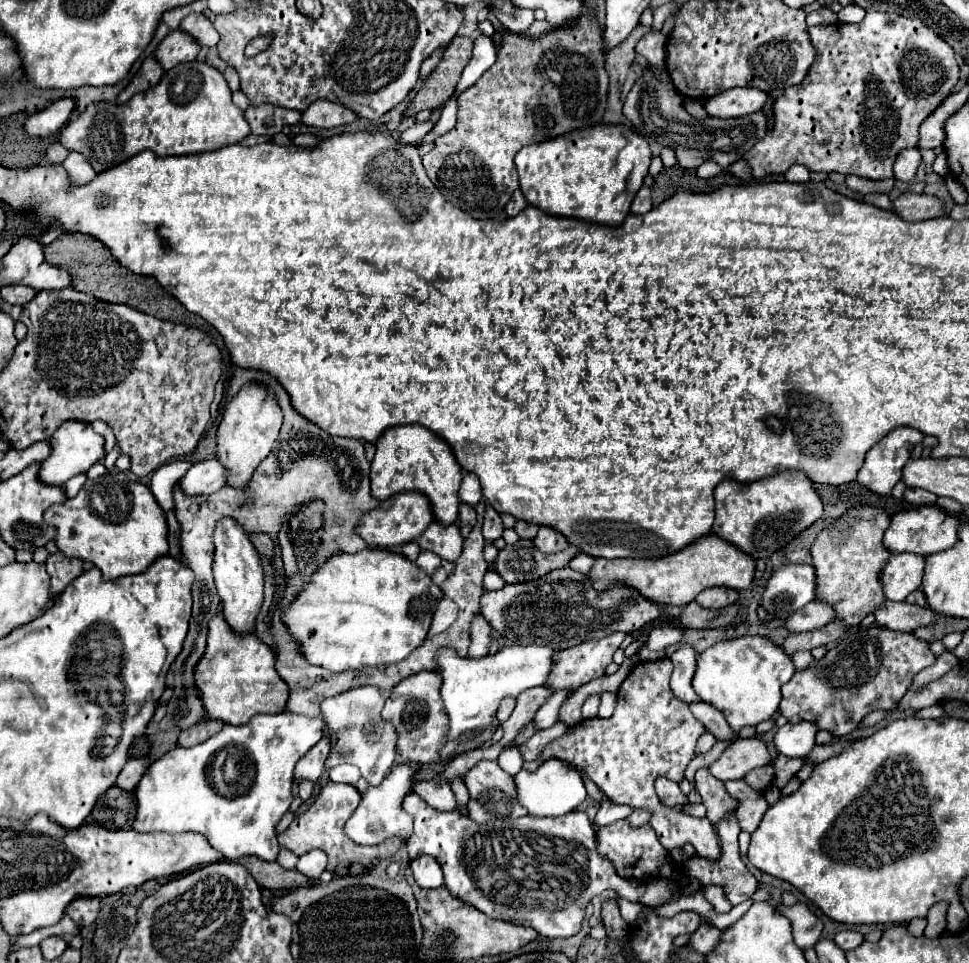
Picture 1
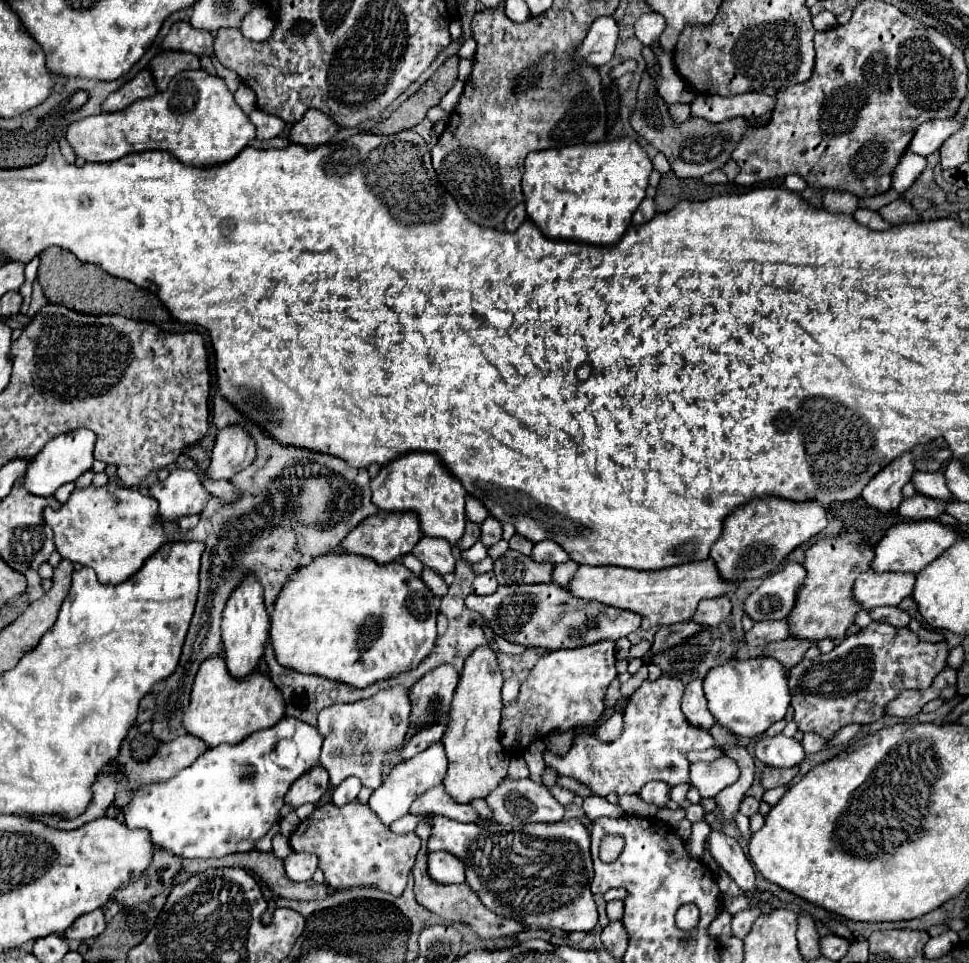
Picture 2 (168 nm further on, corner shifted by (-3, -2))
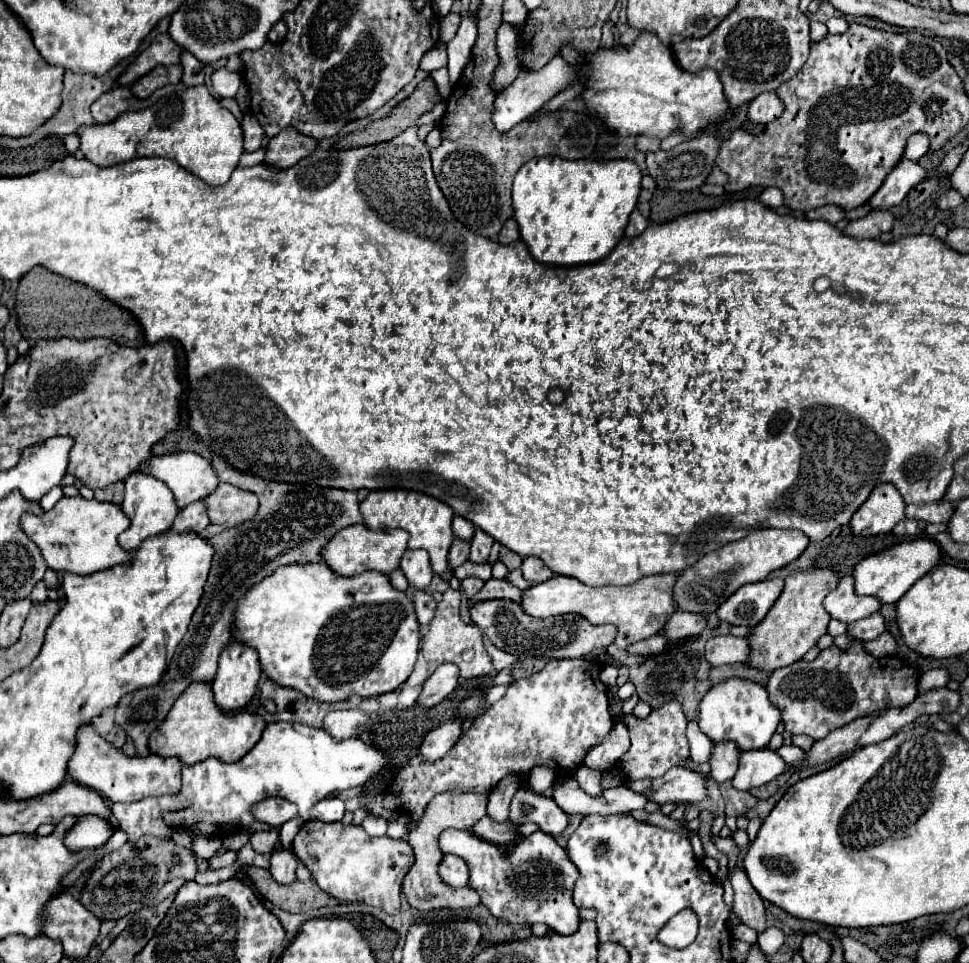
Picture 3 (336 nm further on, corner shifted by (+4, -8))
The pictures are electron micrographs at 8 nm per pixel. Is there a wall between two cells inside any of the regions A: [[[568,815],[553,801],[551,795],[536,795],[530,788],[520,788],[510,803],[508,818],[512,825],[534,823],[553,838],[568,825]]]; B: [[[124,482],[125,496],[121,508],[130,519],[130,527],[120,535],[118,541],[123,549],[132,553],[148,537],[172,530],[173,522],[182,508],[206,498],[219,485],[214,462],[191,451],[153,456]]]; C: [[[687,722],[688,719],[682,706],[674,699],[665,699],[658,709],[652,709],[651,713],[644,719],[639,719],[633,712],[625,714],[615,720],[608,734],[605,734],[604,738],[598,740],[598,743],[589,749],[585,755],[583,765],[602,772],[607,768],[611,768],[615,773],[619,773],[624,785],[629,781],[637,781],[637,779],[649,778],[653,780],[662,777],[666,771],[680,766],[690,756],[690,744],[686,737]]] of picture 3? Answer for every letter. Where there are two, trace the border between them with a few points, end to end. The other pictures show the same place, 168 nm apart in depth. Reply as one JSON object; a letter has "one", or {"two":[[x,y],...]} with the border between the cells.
{"A":"one","B":{"two":[[139,471],[148,472],[162,481],[181,508]]},"C":{"two":[[621,718],[628,732],[629,746],[611,767]]}}

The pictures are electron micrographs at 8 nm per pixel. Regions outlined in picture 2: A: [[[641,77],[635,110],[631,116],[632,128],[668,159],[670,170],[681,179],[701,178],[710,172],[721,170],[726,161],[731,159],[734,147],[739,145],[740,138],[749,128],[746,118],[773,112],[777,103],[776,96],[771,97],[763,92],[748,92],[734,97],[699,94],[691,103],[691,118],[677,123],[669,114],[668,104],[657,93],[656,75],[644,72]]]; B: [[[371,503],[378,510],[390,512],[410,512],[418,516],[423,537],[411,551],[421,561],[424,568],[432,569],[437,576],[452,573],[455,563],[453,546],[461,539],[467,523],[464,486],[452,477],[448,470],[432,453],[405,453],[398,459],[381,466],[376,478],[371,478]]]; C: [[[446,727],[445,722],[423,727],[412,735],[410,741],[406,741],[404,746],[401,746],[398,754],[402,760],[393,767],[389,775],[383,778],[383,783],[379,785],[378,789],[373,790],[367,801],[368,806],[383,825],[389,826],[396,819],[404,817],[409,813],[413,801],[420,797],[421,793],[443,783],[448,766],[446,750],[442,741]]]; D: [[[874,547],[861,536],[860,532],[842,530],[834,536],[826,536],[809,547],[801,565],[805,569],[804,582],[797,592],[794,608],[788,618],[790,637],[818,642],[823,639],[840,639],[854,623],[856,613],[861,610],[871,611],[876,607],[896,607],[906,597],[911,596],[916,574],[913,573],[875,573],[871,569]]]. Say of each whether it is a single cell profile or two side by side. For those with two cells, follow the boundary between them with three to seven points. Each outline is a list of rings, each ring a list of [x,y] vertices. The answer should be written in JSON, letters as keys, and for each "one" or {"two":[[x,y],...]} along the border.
{"A":{"two":[[691,118],[700,117],[712,122],[720,122],[735,116],[745,118]]},"B":{"two":[[423,536],[444,538],[452,546]]},"C":{"two":[[441,740],[432,741],[414,756],[401,761]]},"D":{"two":[[870,568],[863,572],[853,582],[851,587],[850,597],[861,609]]}}

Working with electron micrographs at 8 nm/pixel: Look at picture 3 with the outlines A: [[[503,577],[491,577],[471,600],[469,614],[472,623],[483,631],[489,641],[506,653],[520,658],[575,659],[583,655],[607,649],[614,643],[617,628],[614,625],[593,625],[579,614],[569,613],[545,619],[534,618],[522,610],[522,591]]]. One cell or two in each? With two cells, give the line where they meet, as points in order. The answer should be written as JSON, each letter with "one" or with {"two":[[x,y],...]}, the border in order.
{"A":{"two":[[519,602],[506,598],[489,598],[471,603]]}}

